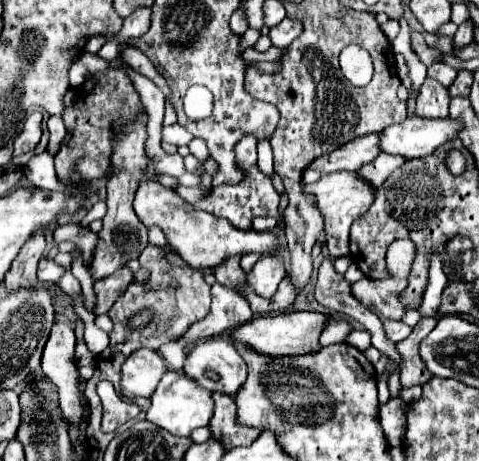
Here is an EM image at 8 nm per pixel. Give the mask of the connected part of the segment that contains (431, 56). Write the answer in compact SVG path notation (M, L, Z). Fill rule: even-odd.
M412 32L412 48L418 54L418 58L422 60L422 64L426 64L426 66L440 62L440 58L442 58L442 52L436 46L428 46L418 32Z

